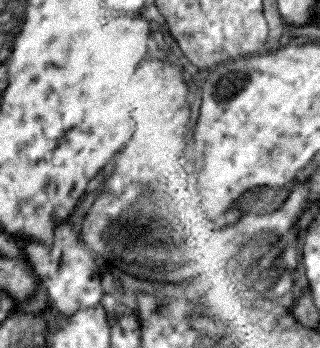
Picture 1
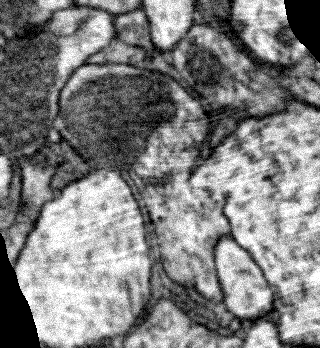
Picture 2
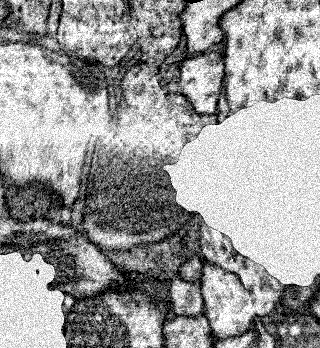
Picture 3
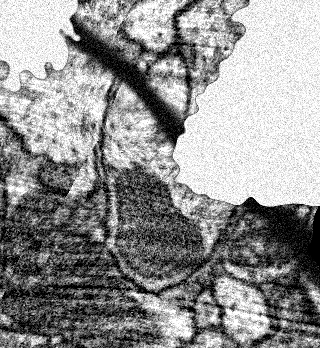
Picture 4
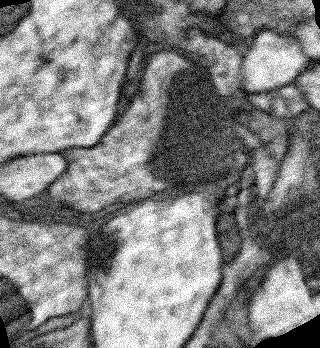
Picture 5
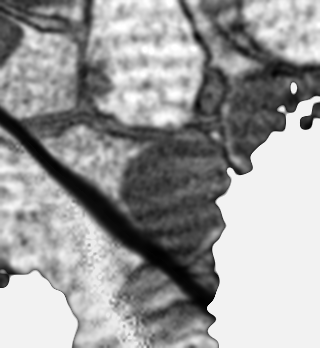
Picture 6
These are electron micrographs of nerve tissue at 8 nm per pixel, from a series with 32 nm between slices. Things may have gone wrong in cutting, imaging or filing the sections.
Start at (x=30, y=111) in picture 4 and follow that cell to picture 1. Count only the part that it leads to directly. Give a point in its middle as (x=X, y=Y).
(x=259, y=126)

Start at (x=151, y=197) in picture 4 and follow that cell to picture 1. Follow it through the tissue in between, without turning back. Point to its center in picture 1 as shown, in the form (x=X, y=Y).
(x=155, y=221)

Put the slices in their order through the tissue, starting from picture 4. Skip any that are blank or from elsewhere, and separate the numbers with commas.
4, 2, 6, 5, 3, 1

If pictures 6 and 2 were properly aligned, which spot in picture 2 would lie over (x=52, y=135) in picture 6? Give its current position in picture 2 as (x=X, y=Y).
(x=200, y=290)

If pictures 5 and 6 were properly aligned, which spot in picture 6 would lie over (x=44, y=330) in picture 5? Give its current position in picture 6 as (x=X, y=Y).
(x=34, y=17)

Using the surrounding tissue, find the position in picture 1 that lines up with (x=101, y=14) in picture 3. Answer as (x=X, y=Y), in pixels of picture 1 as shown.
(x=215, y=11)

